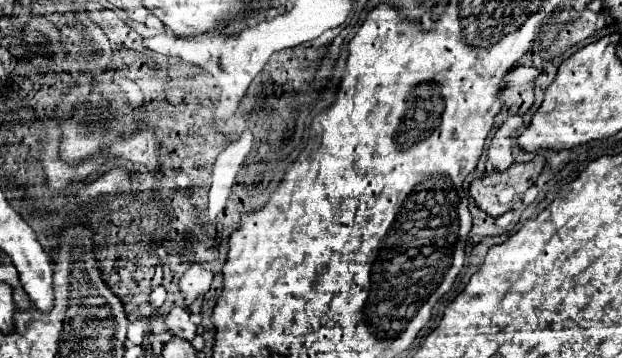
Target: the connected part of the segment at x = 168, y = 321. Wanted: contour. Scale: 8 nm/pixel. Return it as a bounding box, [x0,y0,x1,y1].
[165,307,197,341]

